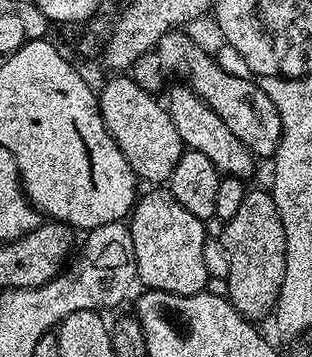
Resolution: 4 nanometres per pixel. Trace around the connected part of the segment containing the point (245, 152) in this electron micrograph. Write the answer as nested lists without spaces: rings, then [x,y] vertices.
[[[180,85],[169,95],[167,110],[175,129],[179,129],[179,137],[182,144],[190,151],[202,151],[209,158],[211,165],[215,165],[222,176],[248,180],[248,175],[253,171],[255,156],[253,152],[223,125],[223,117],[215,113],[196,93],[187,85]]]

